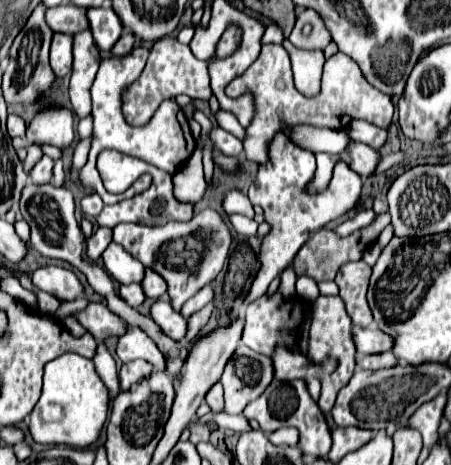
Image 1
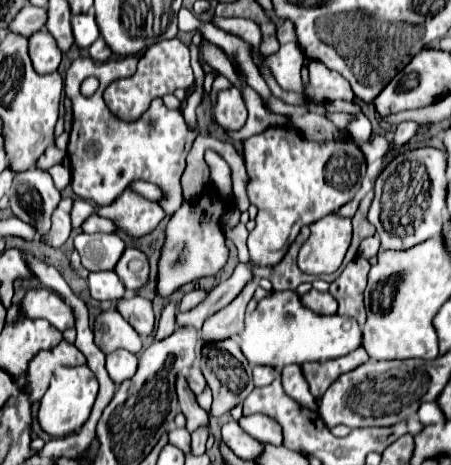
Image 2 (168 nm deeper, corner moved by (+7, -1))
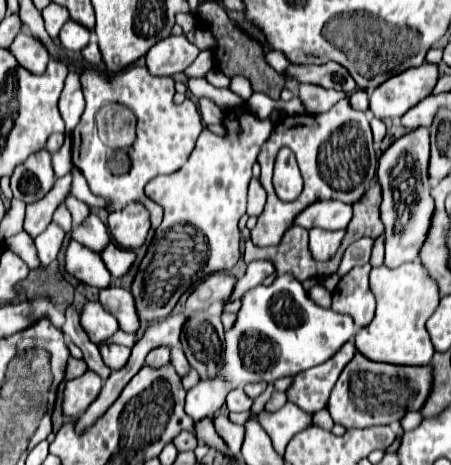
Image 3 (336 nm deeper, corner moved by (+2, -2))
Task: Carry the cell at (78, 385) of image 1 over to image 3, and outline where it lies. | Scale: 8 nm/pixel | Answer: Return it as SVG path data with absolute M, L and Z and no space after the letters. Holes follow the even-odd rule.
M90 369L82 377L68 381L64 391L64 403L62 403L64 415L80 417L86 411L86 407L98 397L100 389L102 389L102 379L98 373Z

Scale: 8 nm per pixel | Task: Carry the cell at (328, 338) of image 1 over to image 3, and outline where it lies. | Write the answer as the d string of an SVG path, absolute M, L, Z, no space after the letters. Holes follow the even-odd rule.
M316 283L310 291L308 291L310 299L316 301L320 307L330 307L332 305L332 293L322 285L322 283Z

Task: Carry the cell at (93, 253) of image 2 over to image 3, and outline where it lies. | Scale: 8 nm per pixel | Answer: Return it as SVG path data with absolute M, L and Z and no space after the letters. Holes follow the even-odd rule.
M90 211L90 215L76 229L72 229L70 235L72 235L72 239L90 247L96 253L100 253L106 247L106 243L110 243L108 229L94 211Z

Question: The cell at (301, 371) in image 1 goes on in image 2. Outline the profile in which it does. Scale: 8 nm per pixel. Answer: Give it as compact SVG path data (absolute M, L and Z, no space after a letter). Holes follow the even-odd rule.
M255 366L255 368L253 368L255 386L267 386L267 384L271 384L277 376L279 376L279 372L273 370L273 366Z

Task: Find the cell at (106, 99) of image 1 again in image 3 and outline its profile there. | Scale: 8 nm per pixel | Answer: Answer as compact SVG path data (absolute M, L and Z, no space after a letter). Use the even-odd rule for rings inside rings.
M138 65L128 67L118 75L112 75L110 81L104 79L96 69L90 71L90 67L88 67L80 75L80 81L82 81L84 97L86 97L86 111L74 133L74 141L76 141L76 147L72 151L74 167L78 167L84 173L88 187L94 195L110 201L106 207L108 213L120 211L120 207L126 207L130 203L142 203L150 213L152 229L156 229L162 223L164 211L162 211L162 207L158 207L158 203L154 203L152 199L146 197L144 185L158 175L178 171L186 163L186 159L190 157L190 153L196 145L196 139L202 131L202 117L198 113L198 107L190 99L186 99L182 105L176 105L172 99L174 97L174 81L170 77L150 75L146 67L138 67ZM106 103L124 103L126 107L130 107L134 111L134 115L138 119L138 137L136 137L134 145L128 147L130 167L128 167L128 171L122 171L122 173L116 173L114 167L108 167L108 153L106 153L104 145L100 143L100 139L96 137L94 115Z

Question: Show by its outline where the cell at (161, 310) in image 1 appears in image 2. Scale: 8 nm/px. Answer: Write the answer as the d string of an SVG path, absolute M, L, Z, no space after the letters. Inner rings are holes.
M127 296L115 302L117 312L139 332L141 338L147 338L155 330L155 312L153 302L141 296Z

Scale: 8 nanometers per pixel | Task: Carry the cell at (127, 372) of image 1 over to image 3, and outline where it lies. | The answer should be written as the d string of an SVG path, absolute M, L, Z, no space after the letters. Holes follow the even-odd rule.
M100 345L100 355L110 369L120 369L130 357L130 349L122 345Z

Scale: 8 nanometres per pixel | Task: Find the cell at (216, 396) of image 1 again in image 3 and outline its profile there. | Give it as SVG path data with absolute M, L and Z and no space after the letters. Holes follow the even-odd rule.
M170 347L170 365L178 371L178 375L186 375L190 365L184 357L184 351L180 347Z

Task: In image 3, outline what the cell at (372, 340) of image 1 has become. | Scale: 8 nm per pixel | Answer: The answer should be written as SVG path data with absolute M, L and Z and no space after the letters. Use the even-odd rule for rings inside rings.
M278 275L272 285L258 285L242 295L236 323L224 335L224 357L216 375L200 379L186 391L186 413L194 419L214 417L226 395L246 383L272 383L280 377L294 377L330 359L342 343L354 337L354 321L348 315L318 307L292 275Z

